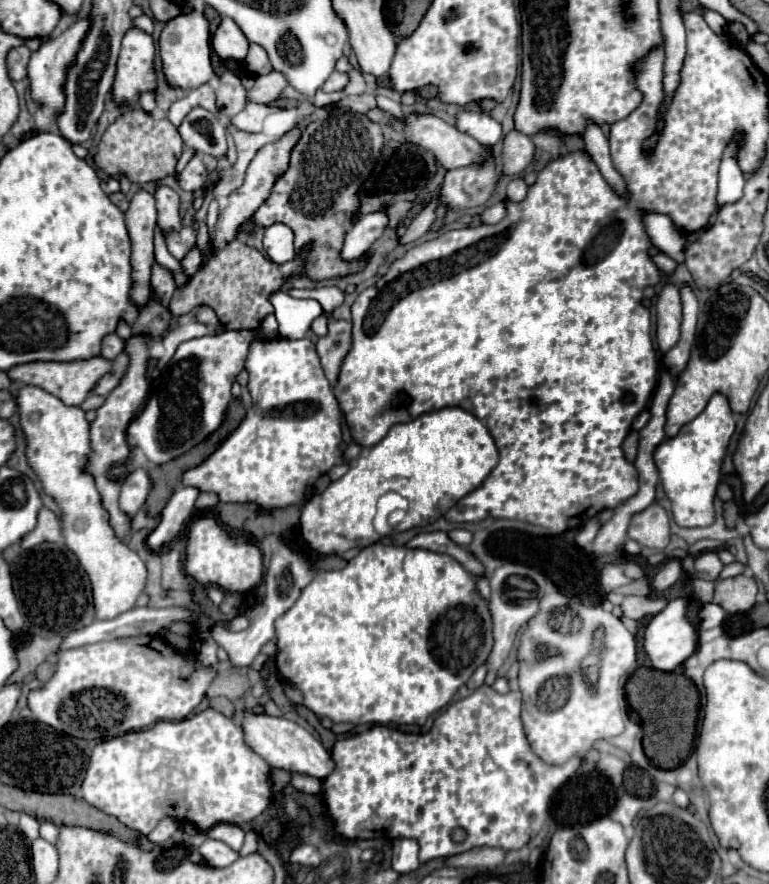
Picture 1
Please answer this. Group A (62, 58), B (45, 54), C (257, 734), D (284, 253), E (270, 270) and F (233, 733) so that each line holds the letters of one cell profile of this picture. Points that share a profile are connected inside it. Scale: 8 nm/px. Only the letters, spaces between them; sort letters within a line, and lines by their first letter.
A B
C
D
E
F

